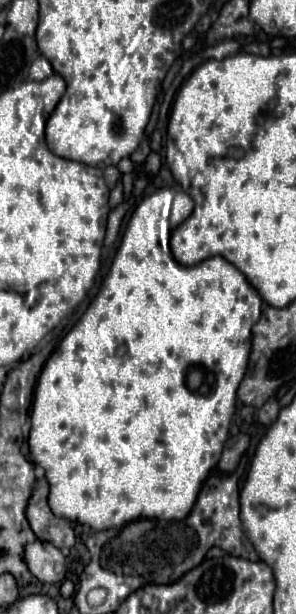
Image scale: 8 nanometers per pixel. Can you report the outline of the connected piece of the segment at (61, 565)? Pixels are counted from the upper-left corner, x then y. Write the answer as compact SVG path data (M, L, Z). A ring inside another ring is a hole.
M34 540L32 544L26 544L24 562L42 584L62 582L66 574L64 554L52 544L46 544L44 540Z

